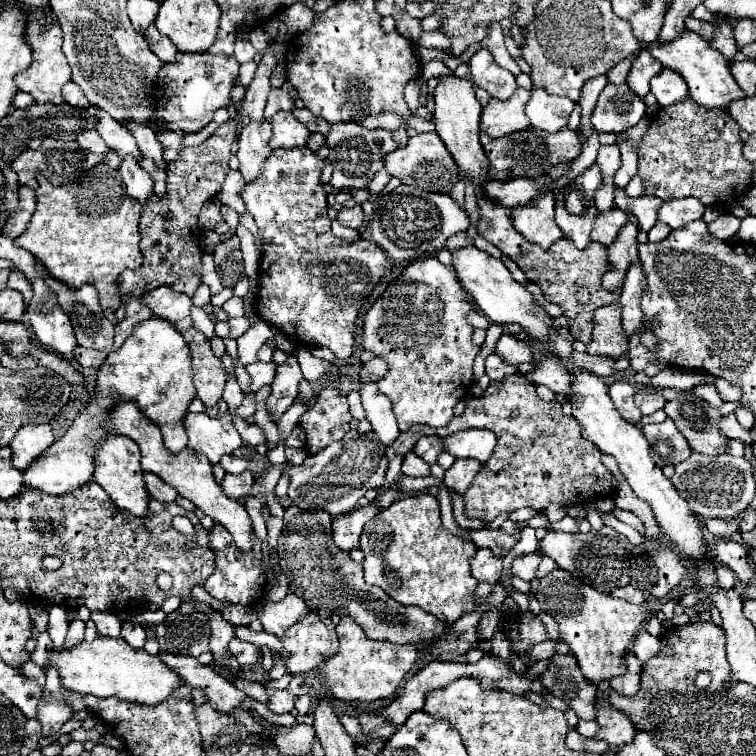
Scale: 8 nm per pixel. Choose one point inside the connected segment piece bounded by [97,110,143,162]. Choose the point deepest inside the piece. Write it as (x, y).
(119, 138)

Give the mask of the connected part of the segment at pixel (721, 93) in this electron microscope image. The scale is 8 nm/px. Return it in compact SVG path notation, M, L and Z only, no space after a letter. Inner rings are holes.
M685 30L679 40L673 40L669 44L655 42L655 44L649 44L647 48L665 68L671 68L683 76L683 80L689 86L689 98L697 106L705 110L727 110L733 100L745 98L745 92L741 90L741 86L735 82L735 78L729 72L727 60L723 60L723 56L719 56L719 52L715 52L709 46L709 42L703 40L699 34Z

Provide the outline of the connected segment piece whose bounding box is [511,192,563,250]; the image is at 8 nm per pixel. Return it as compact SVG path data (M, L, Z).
M547 192L533 206L519 206L511 210L515 230L529 242L539 244L543 250L549 250L551 244L563 238L563 232L553 218L553 204L553 192Z

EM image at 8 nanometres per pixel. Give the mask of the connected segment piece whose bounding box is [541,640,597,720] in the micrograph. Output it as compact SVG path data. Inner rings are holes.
M557 640L557 652L551 656L551 664L541 674L541 684L557 698L563 698L581 720L597 718L597 688L587 684L575 656L571 656L571 650L563 640Z

